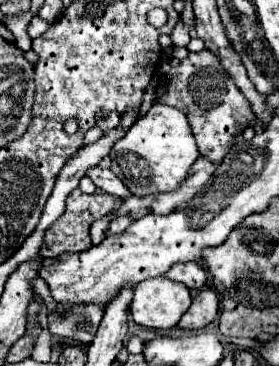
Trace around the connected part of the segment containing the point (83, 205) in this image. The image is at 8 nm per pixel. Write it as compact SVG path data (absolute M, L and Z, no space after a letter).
M78 188L68 196L66 200L66 212L50 226L50 230L46 230L44 236L44 246L40 248L40 254L46 254L46 258L58 258L62 254L68 252L84 252L92 246L90 242L90 224L98 218L102 218L104 214L108 214L114 206L114 198L108 194L84 194Z

